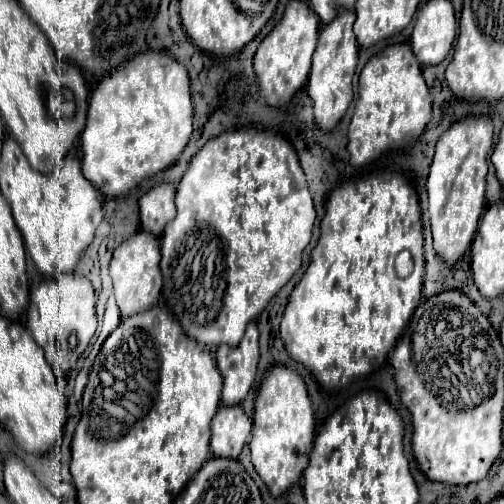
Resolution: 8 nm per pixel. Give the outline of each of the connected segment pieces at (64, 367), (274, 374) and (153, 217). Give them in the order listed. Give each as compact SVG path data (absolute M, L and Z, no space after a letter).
M59 276L53 280L43 280L31 290L27 308L27 328L33 340L43 348L47 362L53 366L59 386L65 386L67 374L73 364L87 350L89 340L97 328L95 316L95 292L87 278L81 276Z
M275 366L265 376L257 392L253 414L253 438L249 442L255 472L261 476L261 480L267 484L273 496L281 496L299 480L299 476L309 464L313 438L315 418L303 378L291 368Z
M161 184L161 186L151 188L139 200L139 208L141 208L141 228L159 238L165 230L165 224L171 222L177 214L175 186Z

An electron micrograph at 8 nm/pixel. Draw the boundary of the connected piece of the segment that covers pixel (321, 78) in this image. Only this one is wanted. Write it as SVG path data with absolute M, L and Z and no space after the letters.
M341 10L339 18L331 22L331 26L323 26L317 42L317 50L313 54L313 68L307 82L307 94L313 100L313 116L315 124L325 132L333 130L343 114L347 112L353 100L353 74L357 66L357 42L353 34L355 14L349 10Z

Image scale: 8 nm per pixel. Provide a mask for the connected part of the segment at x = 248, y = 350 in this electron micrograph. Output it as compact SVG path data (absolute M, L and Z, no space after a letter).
M251 322L239 346L219 346L217 350L217 368L223 374L223 406L237 406L247 398L257 376L257 364L259 330L257 324Z

